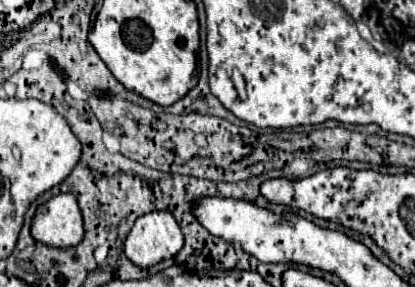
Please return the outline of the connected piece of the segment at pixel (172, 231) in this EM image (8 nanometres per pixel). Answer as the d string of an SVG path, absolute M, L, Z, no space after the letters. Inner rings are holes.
M170 211L146 213L138 217L132 227L130 261L138 267L150 267L162 259L174 257L182 245L184 235Z

